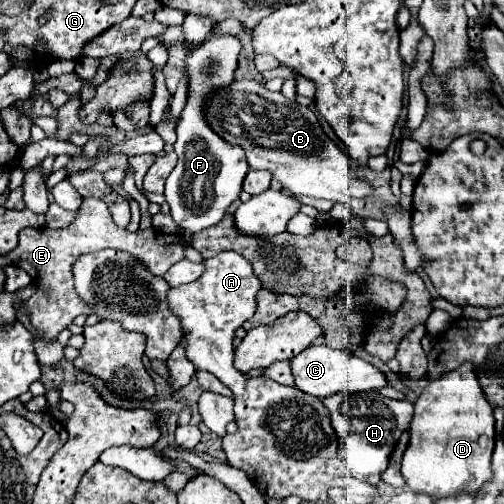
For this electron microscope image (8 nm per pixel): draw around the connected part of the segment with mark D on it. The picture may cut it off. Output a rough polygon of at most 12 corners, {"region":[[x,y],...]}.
{"region":[[469,363],[415,401],[401,475],[433,499],[493,481]]}

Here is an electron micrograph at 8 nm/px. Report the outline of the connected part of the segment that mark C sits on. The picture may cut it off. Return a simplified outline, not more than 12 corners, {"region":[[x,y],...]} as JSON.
{"region":[[307,347],[291,359],[295,387],[325,399],[387,385],[349,351]]}

